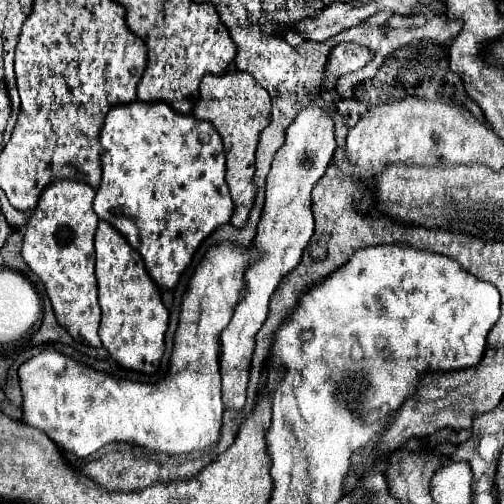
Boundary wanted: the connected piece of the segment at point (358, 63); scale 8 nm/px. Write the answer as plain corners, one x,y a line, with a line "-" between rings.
339,43
337,47
333,47
329,55
327,71
333,73
335,77
341,77
345,73
363,69
371,59
373,59
373,51
369,51
367,47
357,43

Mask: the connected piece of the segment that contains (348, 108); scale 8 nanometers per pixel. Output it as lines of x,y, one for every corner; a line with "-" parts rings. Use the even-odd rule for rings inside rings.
341,99
341,101
337,103
337,111
345,117
345,121
347,121
349,127
353,127
367,109
369,109
367,103
357,101
357,99

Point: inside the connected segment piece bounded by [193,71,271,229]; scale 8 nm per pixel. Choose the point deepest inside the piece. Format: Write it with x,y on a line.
235,104

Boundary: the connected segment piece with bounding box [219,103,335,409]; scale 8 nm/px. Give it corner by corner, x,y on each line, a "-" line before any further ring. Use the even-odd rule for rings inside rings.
317,103
307,105
297,117
295,121
289,125
287,129
287,137
285,137
285,145
277,151
273,163
271,163
271,171
267,175
267,197
265,197
265,207
263,207
263,215
259,221
259,233
255,237
255,249
257,253
261,253
257,257
255,263
251,263
245,271
245,291
239,299
239,303
235,305
233,317
229,321
229,325
223,329
221,333
221,355
219,355
219,369
221,369
221,377
223,377
223,403
229,409
241,409
245,405
245,389
247,389
247,381
249,381
249,365
251,365
251,355
255,349
255,335
261,329
261,325
267,319
267,311
269,311
269,299
273,295
273,291
277,289
279,281
293,271
303,255
303,249
309,245
309,239
313,235
313,215
311,215
311,191
317,185
317,181
325,175
327,165
333,159
333,151
335,151
335,125
333,119
329,117
329,113
319,107

